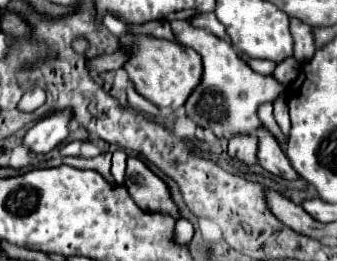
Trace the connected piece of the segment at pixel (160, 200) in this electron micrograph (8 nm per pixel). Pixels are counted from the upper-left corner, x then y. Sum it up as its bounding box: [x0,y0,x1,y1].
[126,156,180,218]

